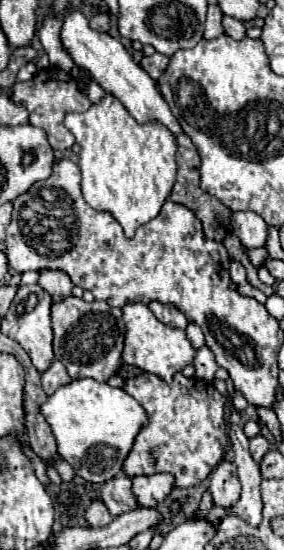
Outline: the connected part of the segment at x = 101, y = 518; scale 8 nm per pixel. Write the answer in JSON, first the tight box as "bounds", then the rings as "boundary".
{"bounds":[84,502,112,526],"boundary":[[[90,502],[84,510],[84,520],[88,522],[88,526],[106,526],[112,520],[112,514],[108,512],[108,508],[102,502]]]}

